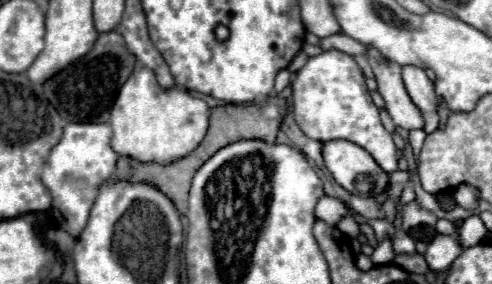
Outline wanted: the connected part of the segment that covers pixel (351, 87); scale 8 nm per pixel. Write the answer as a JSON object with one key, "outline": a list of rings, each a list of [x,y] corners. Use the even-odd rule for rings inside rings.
{"outline":[[[328,50],[312,56],[298,72],[292,88],[294,118],[308,138],[320,140],[321,143],[333,139],[350,140],[362,146],[386,174],[398,170],[398,148],[392,140],[392,134],[386,132],[386,128],[382,126],[378,108],[366,88],[364,74],[360,72],[352,56],[340,50]]]}

